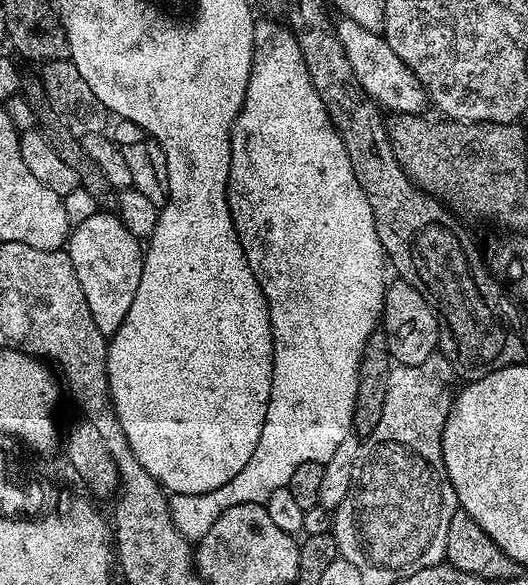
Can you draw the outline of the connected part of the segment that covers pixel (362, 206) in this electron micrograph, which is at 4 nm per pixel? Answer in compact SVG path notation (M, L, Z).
M258 21L253 27L251 77L245 103L231 131L228 192L239 244L269 305L273 333L271 400L255 456L247 460L247 468L235 480L206 494L175 494L169 498L171 520L191 544L207 536L211 524L227 508L248 502L264 504L275 488L289 485L295 468L312 462L324 464L335 456L335 448L351 437L361 357L385 307L387 259L379 232L375 232L371 204L359 188L359 180L355 180L351 156L347 156L341 135L333 127L323 100L319 100L319 92L315 92L297 39L292 29L282 26Z

